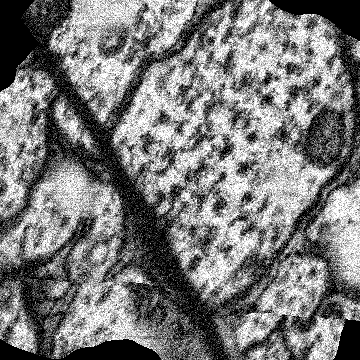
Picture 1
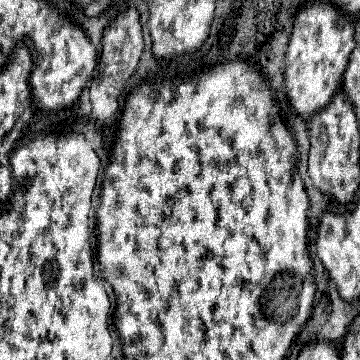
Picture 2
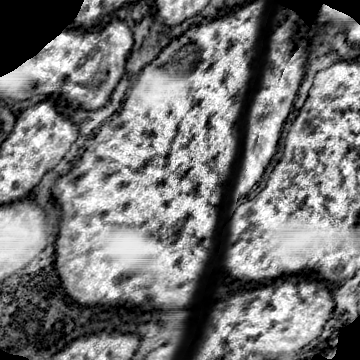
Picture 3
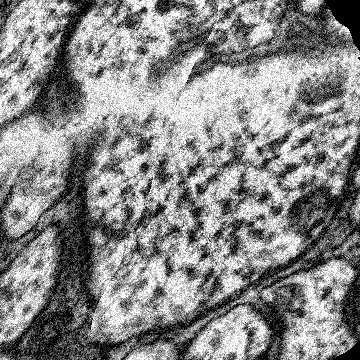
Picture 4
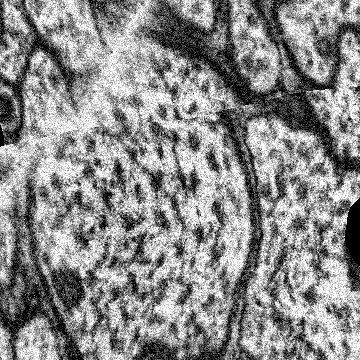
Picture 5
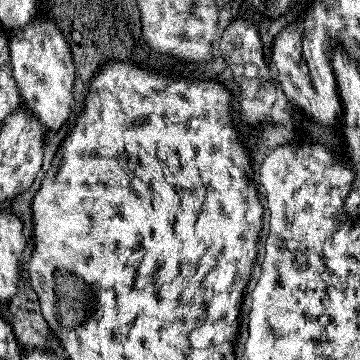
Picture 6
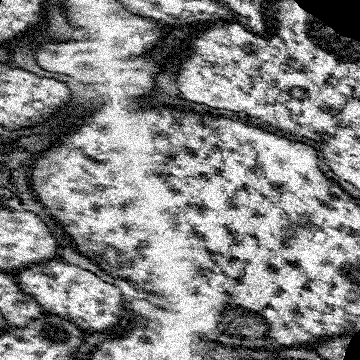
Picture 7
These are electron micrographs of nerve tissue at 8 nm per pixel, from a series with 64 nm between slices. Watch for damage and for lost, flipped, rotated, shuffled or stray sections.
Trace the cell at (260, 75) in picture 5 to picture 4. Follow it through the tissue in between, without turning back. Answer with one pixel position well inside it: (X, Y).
(41, 187)

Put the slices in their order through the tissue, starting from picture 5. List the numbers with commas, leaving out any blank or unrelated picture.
5, 3, 4, 7, 1, 2, 6

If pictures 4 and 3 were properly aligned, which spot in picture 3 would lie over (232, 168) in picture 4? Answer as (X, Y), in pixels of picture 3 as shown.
(226, 125)

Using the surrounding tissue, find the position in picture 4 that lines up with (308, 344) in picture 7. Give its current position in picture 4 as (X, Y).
(359, 160)

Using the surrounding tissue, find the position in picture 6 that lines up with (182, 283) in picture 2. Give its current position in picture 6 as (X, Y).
(175, 287)

